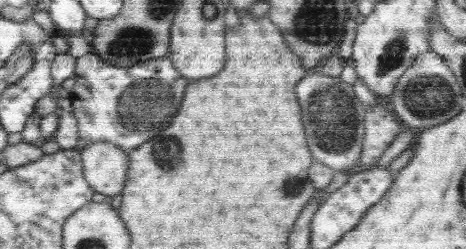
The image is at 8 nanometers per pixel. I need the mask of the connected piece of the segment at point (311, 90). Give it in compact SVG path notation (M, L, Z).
M316 69L300 81L296 95L300 95L300 107L304 107L304 127L308 127L308 143L316 161L335 172L352 168L350 175L362 169L360 158L363 155L368 103L356 95L356 87L342 82L340 77L328 76L322 69Z

